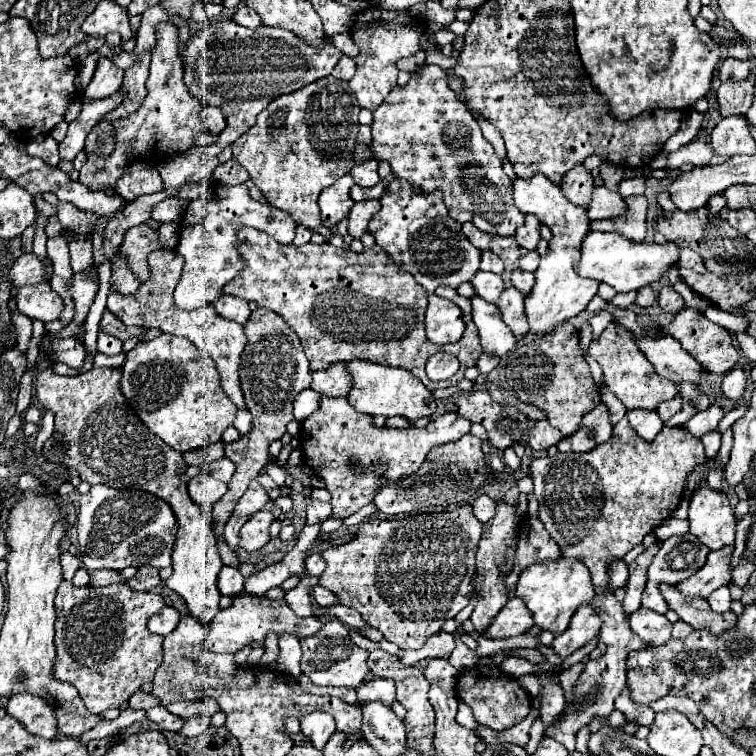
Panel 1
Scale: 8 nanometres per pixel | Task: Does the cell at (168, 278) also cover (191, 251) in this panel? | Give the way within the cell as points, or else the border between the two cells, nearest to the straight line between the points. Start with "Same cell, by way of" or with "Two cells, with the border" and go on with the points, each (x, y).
Two cells, with the border (176, 249), (178, 254), (182, 255), (184, 265), (180, 281), (173, 293), (174, 304), (182, 310), (189, 311), (205, 307), (206, 304), (214, 305)

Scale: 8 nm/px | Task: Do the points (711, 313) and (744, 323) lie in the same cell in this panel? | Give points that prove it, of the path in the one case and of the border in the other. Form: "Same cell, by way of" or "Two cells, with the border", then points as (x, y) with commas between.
Same cell, by way of (728, 321)

